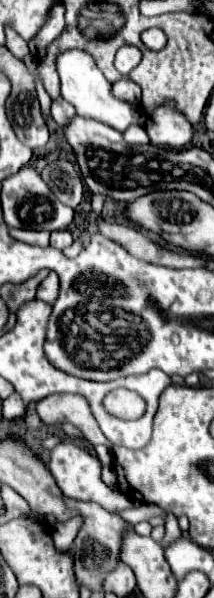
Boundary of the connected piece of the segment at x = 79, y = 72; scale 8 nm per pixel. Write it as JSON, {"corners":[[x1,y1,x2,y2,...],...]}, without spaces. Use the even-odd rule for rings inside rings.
{"corners":[[70,49,70,51,58,53,56,69,60,73,60,93,62,93,62,97,70,105,74,105,76,113,80,113,82,117,92,117,96,121,104,121,106,125,112,125,114,129,118,129,122,133,134,123,144,125,144,113,140,113,138,105,118,101,118,99,112,97,110,83,102,75,102,71,98,69,98,65,96,65,94,57,90,57,90,53,80,51,80,49]]}

